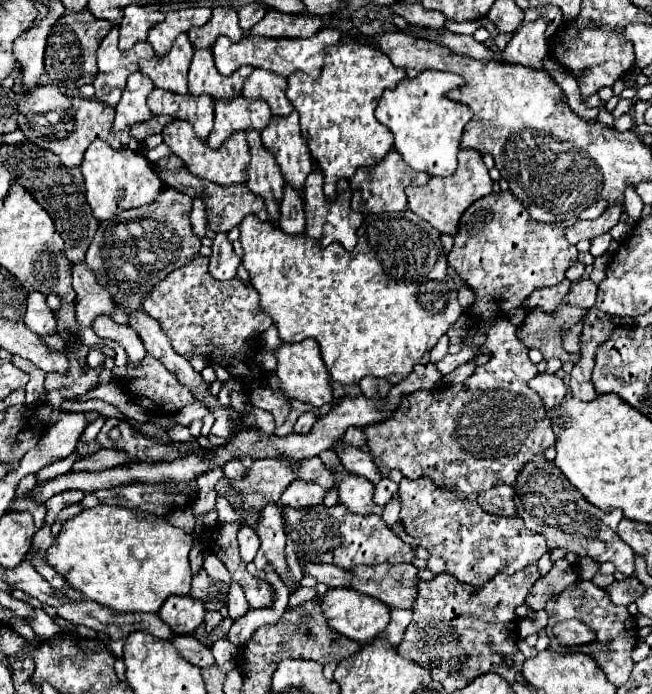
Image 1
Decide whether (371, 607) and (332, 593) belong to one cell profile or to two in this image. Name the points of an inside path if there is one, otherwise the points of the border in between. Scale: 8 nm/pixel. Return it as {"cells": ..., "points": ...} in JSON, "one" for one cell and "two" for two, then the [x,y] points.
{"cells":"one","points":[[363,611]]}

